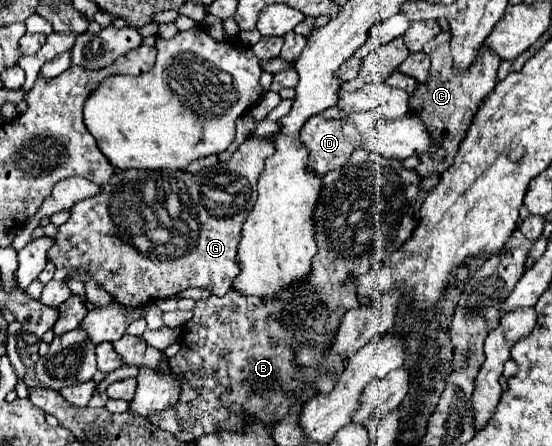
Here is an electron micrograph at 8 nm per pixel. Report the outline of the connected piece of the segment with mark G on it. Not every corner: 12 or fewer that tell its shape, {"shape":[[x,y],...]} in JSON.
{"shape":[[271,137],[187,173],[187,221],[151,241],[141,171],[79,201],[47,257],[115,301],[221,297]]}

